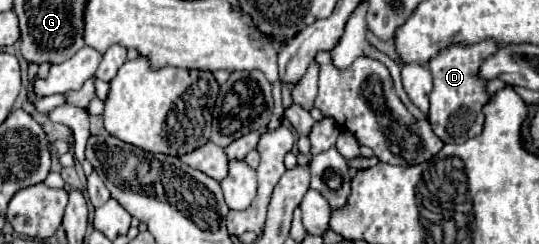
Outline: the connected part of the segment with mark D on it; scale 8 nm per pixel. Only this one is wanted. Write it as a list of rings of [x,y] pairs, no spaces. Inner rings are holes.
[[[483,40],[479,44],[459,44],[453,42],[445,50],[441,50],[435,58],[431,58],[425,66],[433,74],[433,90],[429,94],[431,110],[429,110],[429,124],[433,132],[447,144],[463,144],[469,138],[475,138],[483,132],[483,106],[489,102],[491,94],[487,92],[487,80],[477,78],[477,70],[497,46],[503,46],[495,40]]]

